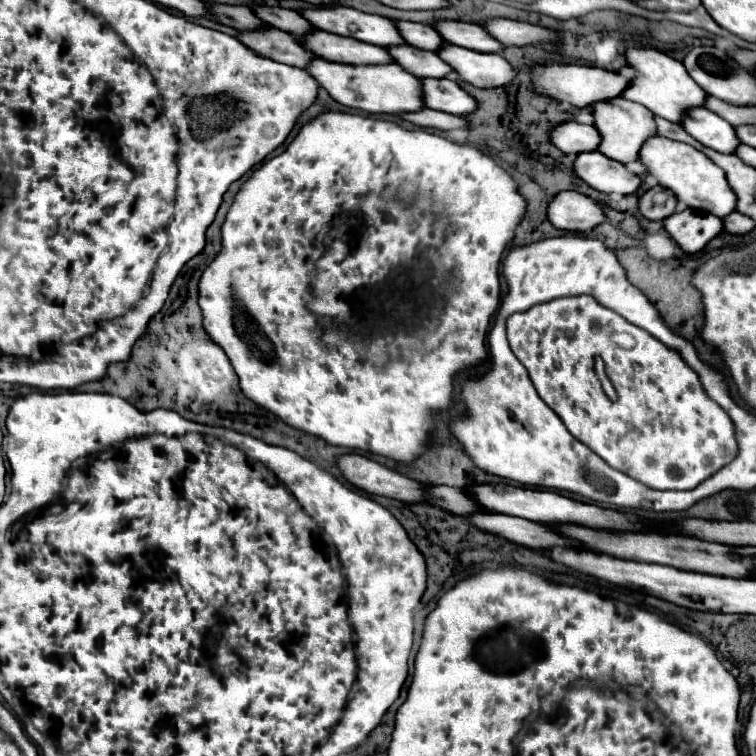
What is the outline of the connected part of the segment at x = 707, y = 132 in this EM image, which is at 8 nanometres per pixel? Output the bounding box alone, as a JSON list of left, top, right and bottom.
[680,106,740,154]

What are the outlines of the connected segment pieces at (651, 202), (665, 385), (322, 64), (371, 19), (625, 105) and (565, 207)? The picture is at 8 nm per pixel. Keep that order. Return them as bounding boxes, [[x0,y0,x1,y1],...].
[[638,186,676,220],[506,298,738,490],[306,58,424,114],[298,6,402,46],[592,96,656,164],[548,190,606,232]]

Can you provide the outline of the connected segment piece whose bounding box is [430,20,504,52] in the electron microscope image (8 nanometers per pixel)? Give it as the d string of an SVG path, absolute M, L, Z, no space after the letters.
M440 20L430 24L434 26L434 30L450 44L456 46L466 46L478 52L498 52L504 46L496 44L494 38L490 38L484 30L480 30L480 26L476 24L468 24L468 22L458 22L458 20Z

